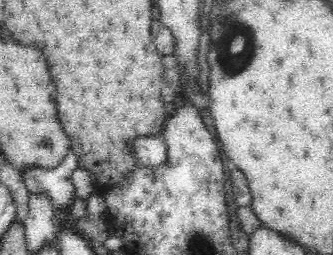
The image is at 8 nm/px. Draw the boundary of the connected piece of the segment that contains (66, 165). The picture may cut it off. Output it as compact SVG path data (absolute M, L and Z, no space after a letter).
M69 149L64 159L55 167L46 169L39 165L29 165L20 170L22 180L29 192L45 191L51 199L53 206L61 213L69 210L75 196L75 186L69 182L69 175L81 166L83 153Z

